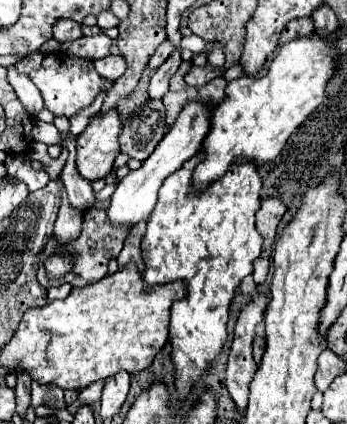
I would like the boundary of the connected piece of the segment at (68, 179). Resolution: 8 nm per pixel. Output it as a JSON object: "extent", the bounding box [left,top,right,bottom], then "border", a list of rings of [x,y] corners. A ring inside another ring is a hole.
{"extent":[61,153,95,209],"border":[[[69,153],[67,163],[61,171],[63,183],[65,183],[65,191],[67,191],[67,199],[69,205],[75,209],[89,209],[95,203],[95,195],[91,189],[91,183],[81,179],[77,169],[75,169],[75,153]]]}

